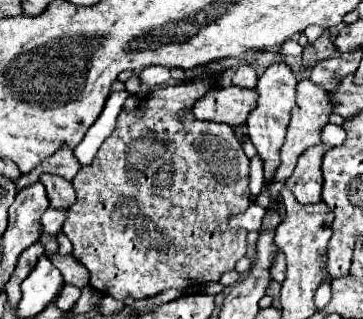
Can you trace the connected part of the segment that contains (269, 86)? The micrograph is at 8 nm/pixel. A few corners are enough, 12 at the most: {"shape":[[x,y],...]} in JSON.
{"shape":[[271,65],[257,83],[249,139],[263,159],[265,187],[295,105],[297,77]]}

